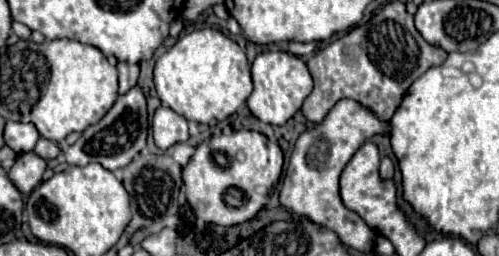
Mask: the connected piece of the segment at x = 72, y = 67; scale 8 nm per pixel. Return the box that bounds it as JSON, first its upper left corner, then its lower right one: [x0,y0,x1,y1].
[32,40,118,140]

